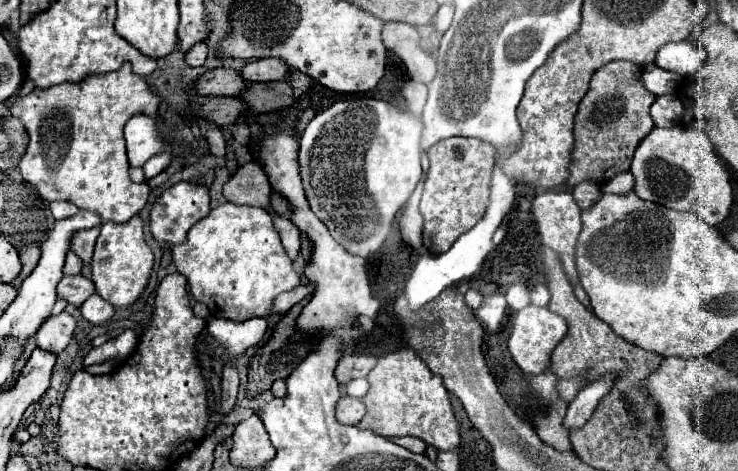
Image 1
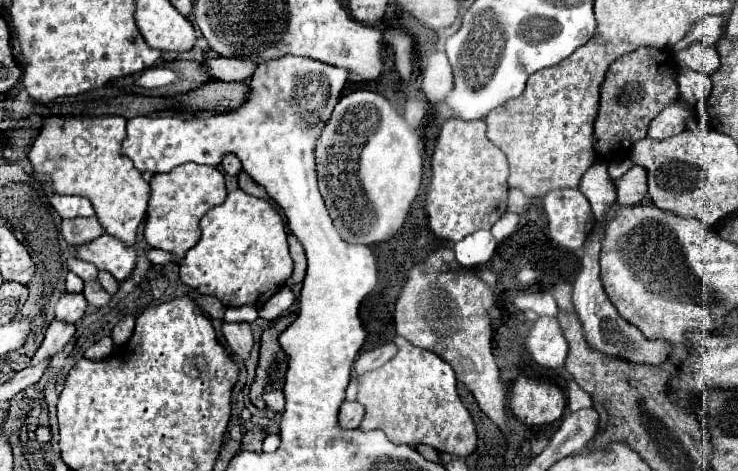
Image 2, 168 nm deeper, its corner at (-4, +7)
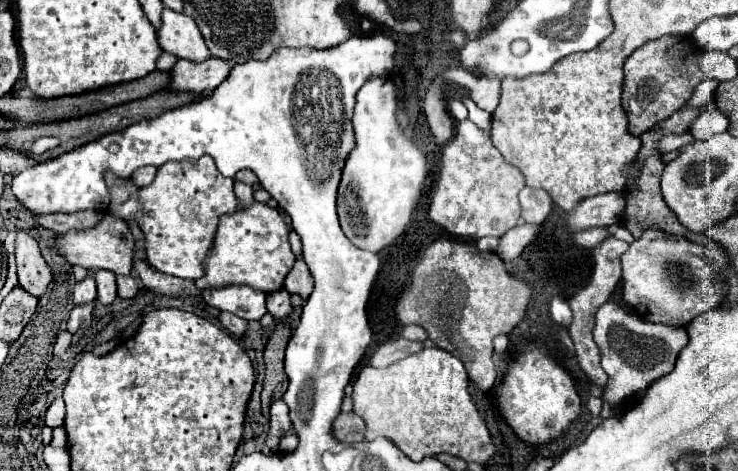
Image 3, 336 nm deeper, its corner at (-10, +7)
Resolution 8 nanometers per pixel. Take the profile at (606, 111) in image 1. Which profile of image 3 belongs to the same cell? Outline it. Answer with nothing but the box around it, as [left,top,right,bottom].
[622,35,706,137]

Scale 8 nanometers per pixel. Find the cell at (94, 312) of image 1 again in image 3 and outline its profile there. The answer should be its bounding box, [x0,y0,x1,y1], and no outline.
[92,271,116,305]

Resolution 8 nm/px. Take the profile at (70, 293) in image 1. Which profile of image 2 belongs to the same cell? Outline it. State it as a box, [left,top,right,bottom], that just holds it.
[96,273,118,295]

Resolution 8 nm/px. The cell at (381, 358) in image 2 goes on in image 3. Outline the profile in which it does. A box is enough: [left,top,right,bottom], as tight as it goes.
[370,337,424,367]

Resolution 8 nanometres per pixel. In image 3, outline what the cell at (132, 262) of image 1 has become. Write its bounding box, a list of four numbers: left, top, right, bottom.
[56,215,134,275]

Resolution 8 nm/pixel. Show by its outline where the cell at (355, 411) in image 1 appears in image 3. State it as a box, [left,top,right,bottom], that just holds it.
[332,413,364,443]

